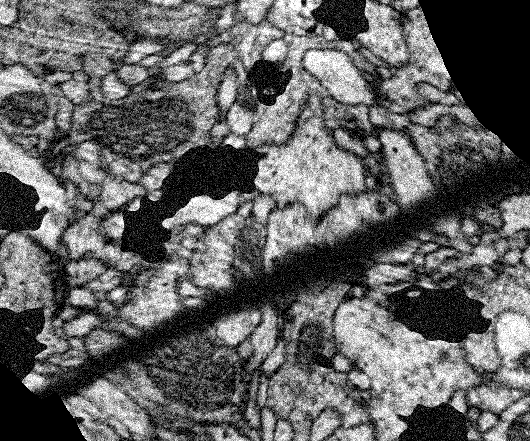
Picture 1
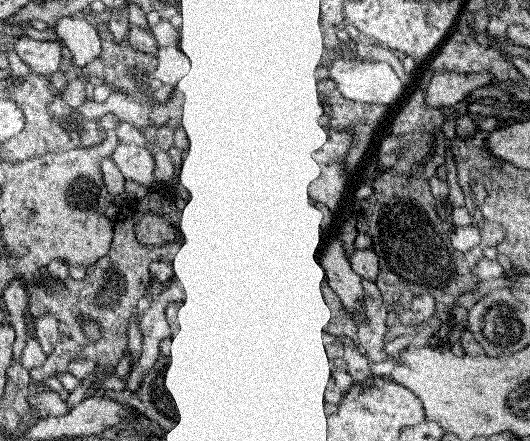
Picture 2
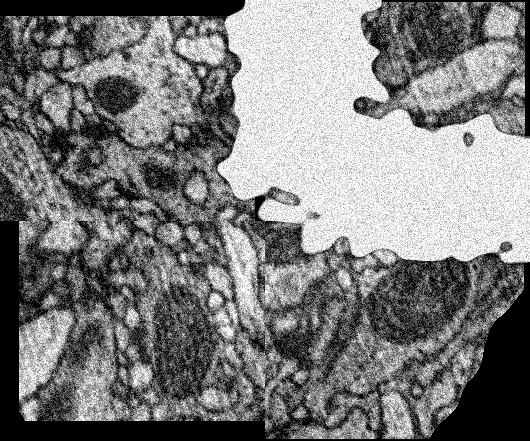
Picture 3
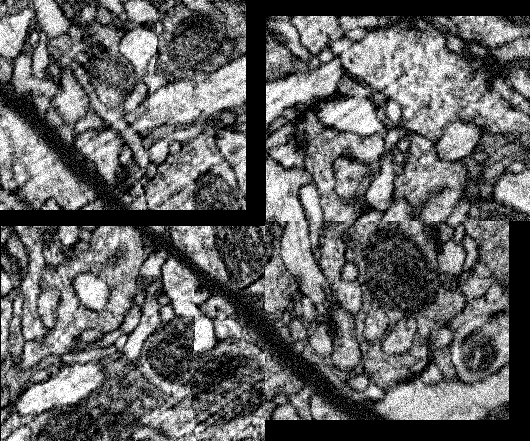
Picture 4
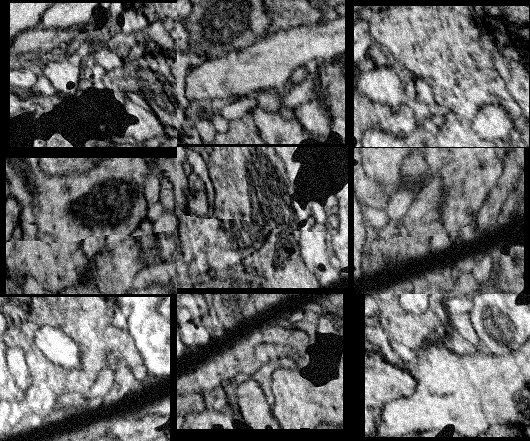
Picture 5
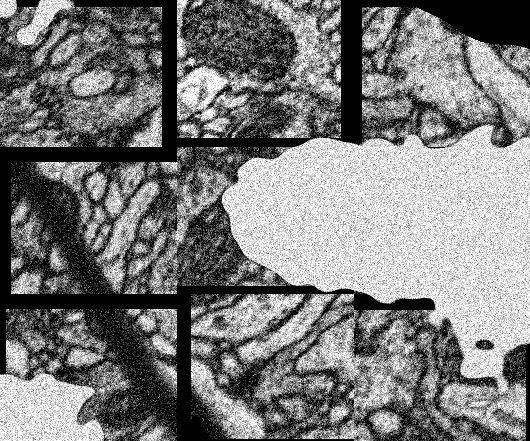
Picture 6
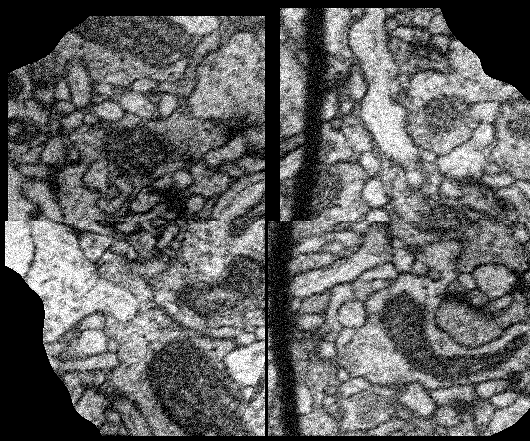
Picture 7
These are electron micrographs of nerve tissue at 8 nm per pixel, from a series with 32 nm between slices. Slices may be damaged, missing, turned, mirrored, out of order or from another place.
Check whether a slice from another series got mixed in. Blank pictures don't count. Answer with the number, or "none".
none

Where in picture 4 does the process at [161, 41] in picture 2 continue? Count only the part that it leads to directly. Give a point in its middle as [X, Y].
[140, 11]

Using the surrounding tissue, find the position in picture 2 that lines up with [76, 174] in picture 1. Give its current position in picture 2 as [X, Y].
[411, 327]

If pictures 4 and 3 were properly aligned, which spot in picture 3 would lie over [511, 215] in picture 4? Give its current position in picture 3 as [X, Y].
[74, 340]

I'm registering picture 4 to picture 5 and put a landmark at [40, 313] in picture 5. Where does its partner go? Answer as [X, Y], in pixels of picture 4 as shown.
[83, 257]

